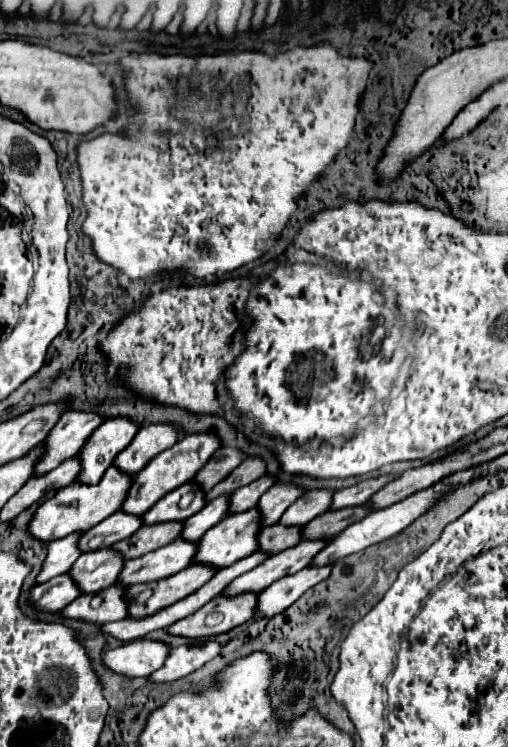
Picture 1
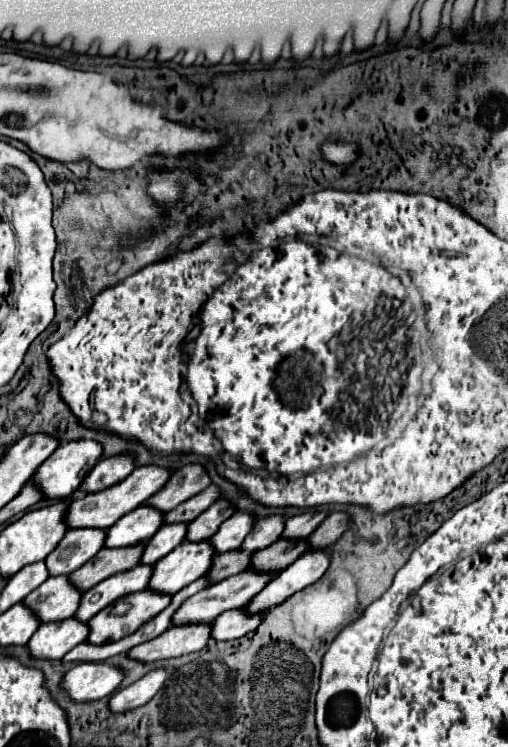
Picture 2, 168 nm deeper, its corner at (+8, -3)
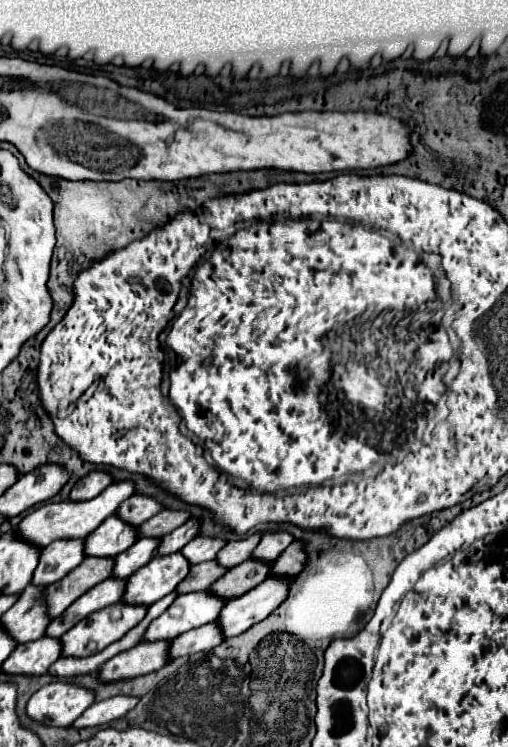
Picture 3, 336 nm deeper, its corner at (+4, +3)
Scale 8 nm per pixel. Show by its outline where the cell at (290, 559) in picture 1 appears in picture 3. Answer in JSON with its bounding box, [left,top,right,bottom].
[145,591,229,641]

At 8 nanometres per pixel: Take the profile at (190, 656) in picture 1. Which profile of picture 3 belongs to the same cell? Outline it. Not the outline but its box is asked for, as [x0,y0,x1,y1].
[73,695,139,727]

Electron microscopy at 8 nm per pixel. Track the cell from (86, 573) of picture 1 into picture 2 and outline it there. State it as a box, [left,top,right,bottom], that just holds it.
[23,577,81,623]

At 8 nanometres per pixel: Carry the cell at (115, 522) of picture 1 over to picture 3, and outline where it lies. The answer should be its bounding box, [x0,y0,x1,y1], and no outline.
[33,539,83,585]

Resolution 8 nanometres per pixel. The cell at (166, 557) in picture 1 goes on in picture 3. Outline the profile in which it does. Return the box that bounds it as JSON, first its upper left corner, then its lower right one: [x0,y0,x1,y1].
[47,577,127,637]

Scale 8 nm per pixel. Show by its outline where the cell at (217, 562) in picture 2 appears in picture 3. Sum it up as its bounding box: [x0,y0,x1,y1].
[177,559,227,593]

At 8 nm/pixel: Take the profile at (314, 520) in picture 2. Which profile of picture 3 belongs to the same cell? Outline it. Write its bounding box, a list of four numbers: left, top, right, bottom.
[251,531,293,561]

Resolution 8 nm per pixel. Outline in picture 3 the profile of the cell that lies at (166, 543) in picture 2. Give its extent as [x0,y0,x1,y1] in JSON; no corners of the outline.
[113,537,161,579]

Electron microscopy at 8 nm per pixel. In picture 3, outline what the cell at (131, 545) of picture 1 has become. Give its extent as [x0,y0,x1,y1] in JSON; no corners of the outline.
[45,557,115,617]

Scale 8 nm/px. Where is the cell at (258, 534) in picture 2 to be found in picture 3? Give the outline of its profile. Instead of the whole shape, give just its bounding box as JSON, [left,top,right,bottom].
[217,533,261,569]

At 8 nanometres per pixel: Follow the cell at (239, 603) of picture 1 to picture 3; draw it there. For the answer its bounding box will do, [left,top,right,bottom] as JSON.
[101,641,171,681]

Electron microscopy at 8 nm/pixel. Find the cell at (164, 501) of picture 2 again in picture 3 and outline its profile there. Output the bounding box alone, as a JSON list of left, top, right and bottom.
[117,495,163,525]

